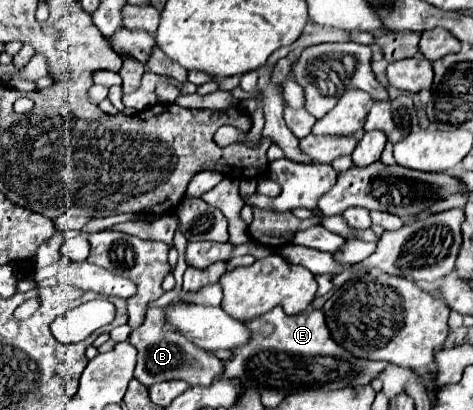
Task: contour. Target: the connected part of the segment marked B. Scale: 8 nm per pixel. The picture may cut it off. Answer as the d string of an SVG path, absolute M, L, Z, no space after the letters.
M149 307L143 325L133 329L129 335L128 340L131 341L131 345L135 345L135 349L139 351L135 379L139 379L147 387L161 383L161 381L171 381L171 379L187 381L191 387L209 387L217 377L223 375L225 361L189 343L179 331L167 331L165 311L167 307Z

